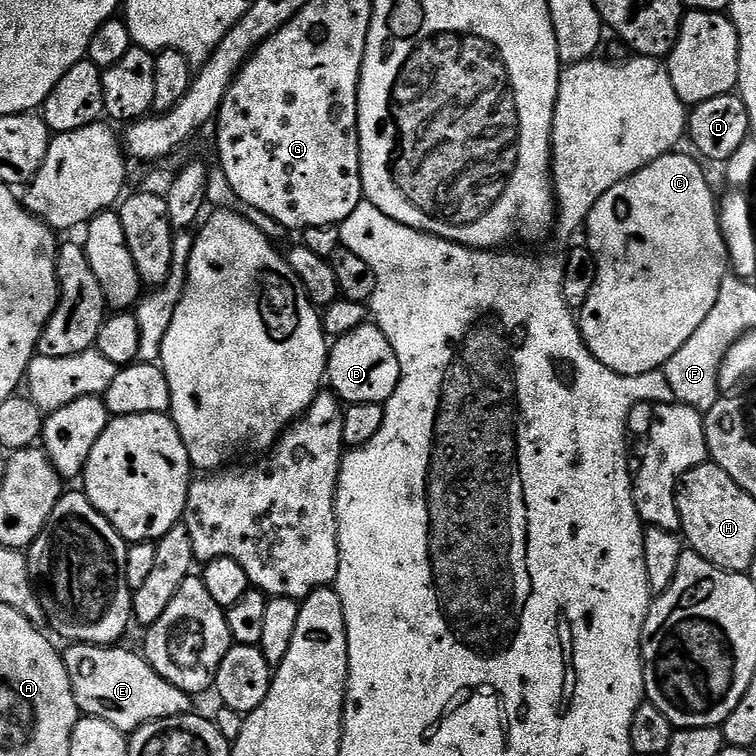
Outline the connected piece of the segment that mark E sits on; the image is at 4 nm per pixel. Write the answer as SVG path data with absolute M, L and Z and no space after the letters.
M69 643L63 649L74 698L84 716L102 718L120 732L131 734L151 720L186 716L193 711L193 697L189 693L166 682L139 651L127 652L120 647L124 646Z

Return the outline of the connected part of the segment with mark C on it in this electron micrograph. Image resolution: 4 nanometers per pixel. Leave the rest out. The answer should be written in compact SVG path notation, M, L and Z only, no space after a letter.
M673 150L667 156L650 162L630 178L618 182L618 186L614 186L614 190L606 190L606 194L602 194L602 198L598 198L594 210L590 210L586 221L586 233L588 232L586 246L596 259L596 285L590 298L586 298L584 307L579 309L580 333L590 354L594 354L594 358L598 358L598 362L602 362L602 366L623 376L637 376L663 369L670 354L675 354L686 343L686 338L690 338L690 334L694 334L694 330L698 330L698 326L702 326L706 314L710 314L714 302L718 302L720 287L726 275L726 265L729 263L728 247L724 245L724 239L720 233L718 200L717 197L712 197L712 188L708 185L707 174L704 173L703 166L705 167L705 165L695 155L692 156L683 156L680 150Z

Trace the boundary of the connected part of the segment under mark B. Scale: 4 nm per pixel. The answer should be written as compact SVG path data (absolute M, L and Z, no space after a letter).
M365 322L346 334L335 337L328 349L328 371L326 384L345 405L387 404L388 399L398 390L400 363L394 346L382 334L374 322Z

